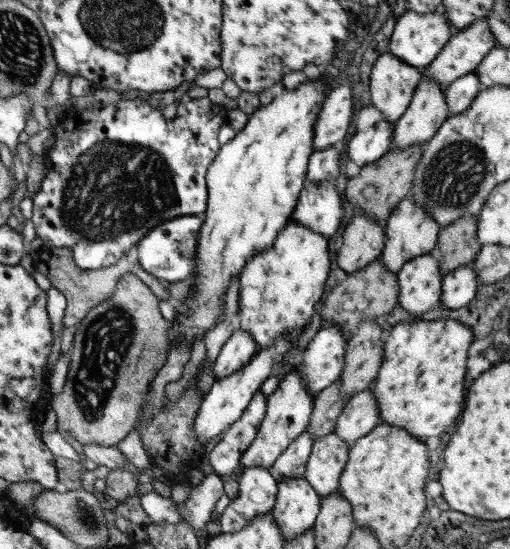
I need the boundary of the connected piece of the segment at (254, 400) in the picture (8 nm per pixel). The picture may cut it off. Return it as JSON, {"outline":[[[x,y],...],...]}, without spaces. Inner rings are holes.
{"outline":[[[256,391],[242,414],[221,434],[220,440],[205,457],[214,473],[230,475],[241,469],[241,456],[257,435],[257,428],[264,418],[266,399]]]}

